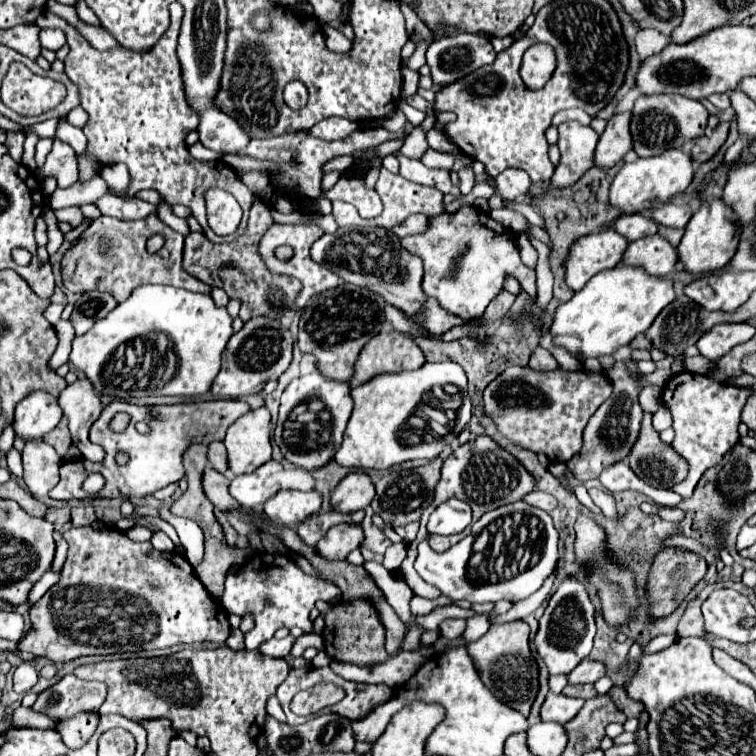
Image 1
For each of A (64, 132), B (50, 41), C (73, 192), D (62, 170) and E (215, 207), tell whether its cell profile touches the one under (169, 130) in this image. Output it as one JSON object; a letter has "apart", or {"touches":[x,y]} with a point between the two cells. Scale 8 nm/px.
{"A":{"touches":[85,141]},"B":{"touches":[58,28]},"C":{"touches":[88,179]},"D":{"touches":[77,167]},"E":{"touches":[206,211]}}

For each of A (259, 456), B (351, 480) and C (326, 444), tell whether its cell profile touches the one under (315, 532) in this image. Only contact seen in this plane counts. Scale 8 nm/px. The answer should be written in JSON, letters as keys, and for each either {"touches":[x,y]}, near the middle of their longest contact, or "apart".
{"A":"apart","B":{"touches":[347,512]},"C":"apart"}

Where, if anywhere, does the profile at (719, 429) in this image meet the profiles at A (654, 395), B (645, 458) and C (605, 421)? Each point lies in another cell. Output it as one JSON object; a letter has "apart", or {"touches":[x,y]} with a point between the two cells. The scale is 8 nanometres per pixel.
{"A":{"touches":[661,397]},"B":{"touches":[686,464]},"C":{"touches":[666,382]}}

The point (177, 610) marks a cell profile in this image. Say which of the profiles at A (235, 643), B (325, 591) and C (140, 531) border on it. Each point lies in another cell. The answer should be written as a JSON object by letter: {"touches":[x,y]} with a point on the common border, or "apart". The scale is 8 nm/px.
{"A":{"touches":[228,635]},"B":{"touches":[224,607]},"C":{"touches":[133,540]}}

